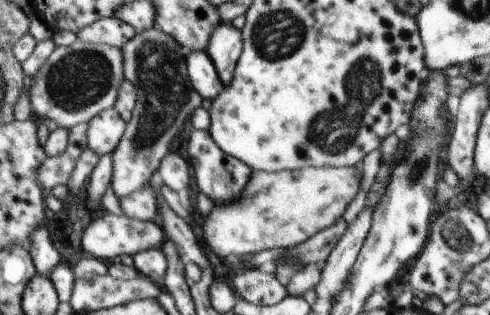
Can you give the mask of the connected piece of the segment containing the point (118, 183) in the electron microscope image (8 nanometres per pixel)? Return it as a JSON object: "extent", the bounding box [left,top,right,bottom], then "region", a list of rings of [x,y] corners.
{"extent":[114,26,202,200],"region":[[[156,26],[135,34],[124,47],[126,77],[139,89],[131,123],[114,156],[114,193],[120,200],[149,183],[169,151],[173,137],[198,107],[202,97],[191,87],[183,47]]]}

